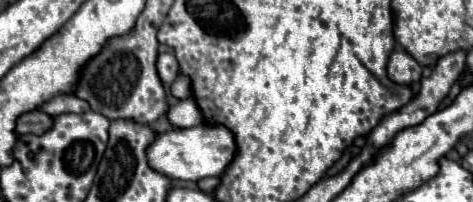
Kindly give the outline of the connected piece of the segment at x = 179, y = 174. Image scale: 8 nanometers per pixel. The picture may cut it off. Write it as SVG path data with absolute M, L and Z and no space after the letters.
M202 124L196 128L164 132L158 134L148 148L148 162L154 170L170 178L192 180L192 182L198 182L208 176L222 176L228 164L234 160L234 156L236 156L234 134L222 124L214 124L214 126Z

